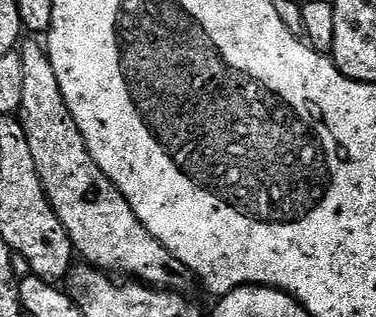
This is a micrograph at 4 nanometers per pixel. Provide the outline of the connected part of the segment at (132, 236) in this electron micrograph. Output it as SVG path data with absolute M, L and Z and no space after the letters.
M26 42L18 50L22 60L22 104L18 117L30 143L48 203L54 208L62 228L66 228L73 251L97 270L127 276L158 290L188 294L194 283L192 270L157 238L150 236L146 224L134 216L134 208L130 208L126 196L122 196L106 172L98 168L86 148L82 132L78 132L78 124L74 124L74 116L70 116L70 108L66 108L47 49L41 43L39 46L36 42Z

